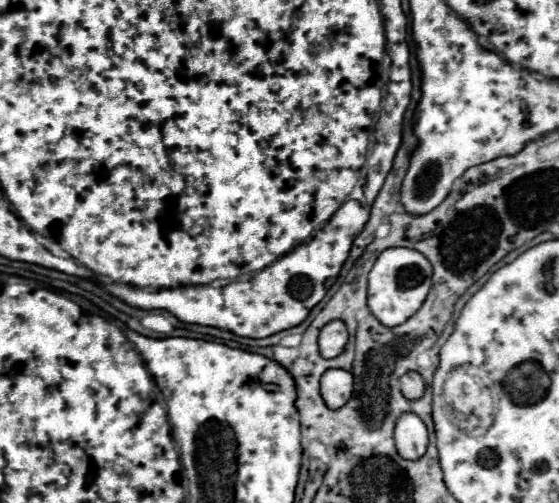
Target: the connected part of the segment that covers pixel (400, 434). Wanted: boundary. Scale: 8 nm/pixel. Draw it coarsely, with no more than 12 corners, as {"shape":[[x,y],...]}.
{"shape":[[402,413],[394,441],[400,457],[420,459],[428,431],[416,413]]}

